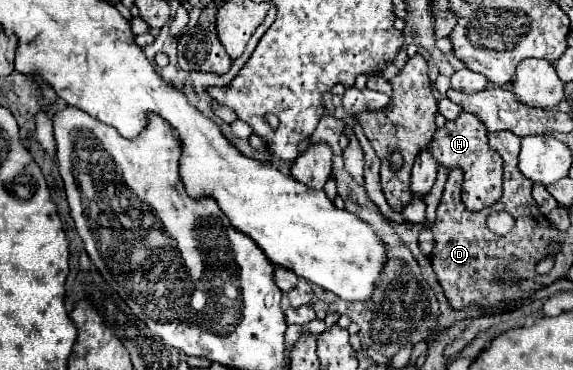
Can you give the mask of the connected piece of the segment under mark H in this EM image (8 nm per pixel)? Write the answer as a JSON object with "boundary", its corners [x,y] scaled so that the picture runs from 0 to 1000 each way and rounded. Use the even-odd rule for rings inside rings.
{"boundary":[[[805,305],[798,322],[780,327],[773,349],[759,354],[759,376],[752,381],[752,419],[756,430],[787,457],[805,457],[808,462],[808,516],[805,538],[812,549],[812,565],[818,570],[839,570],[846,559],[857,559],[871,543],[874,532],[874,489],[878,489],[878,435],[871,414],[864,414],[850,392],[850,354],[843,332],[818,305]]]}

